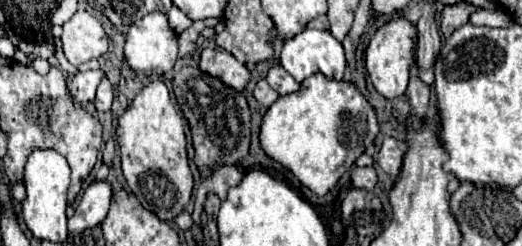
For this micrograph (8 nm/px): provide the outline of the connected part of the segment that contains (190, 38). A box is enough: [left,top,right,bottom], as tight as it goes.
[178,18,220,57]

